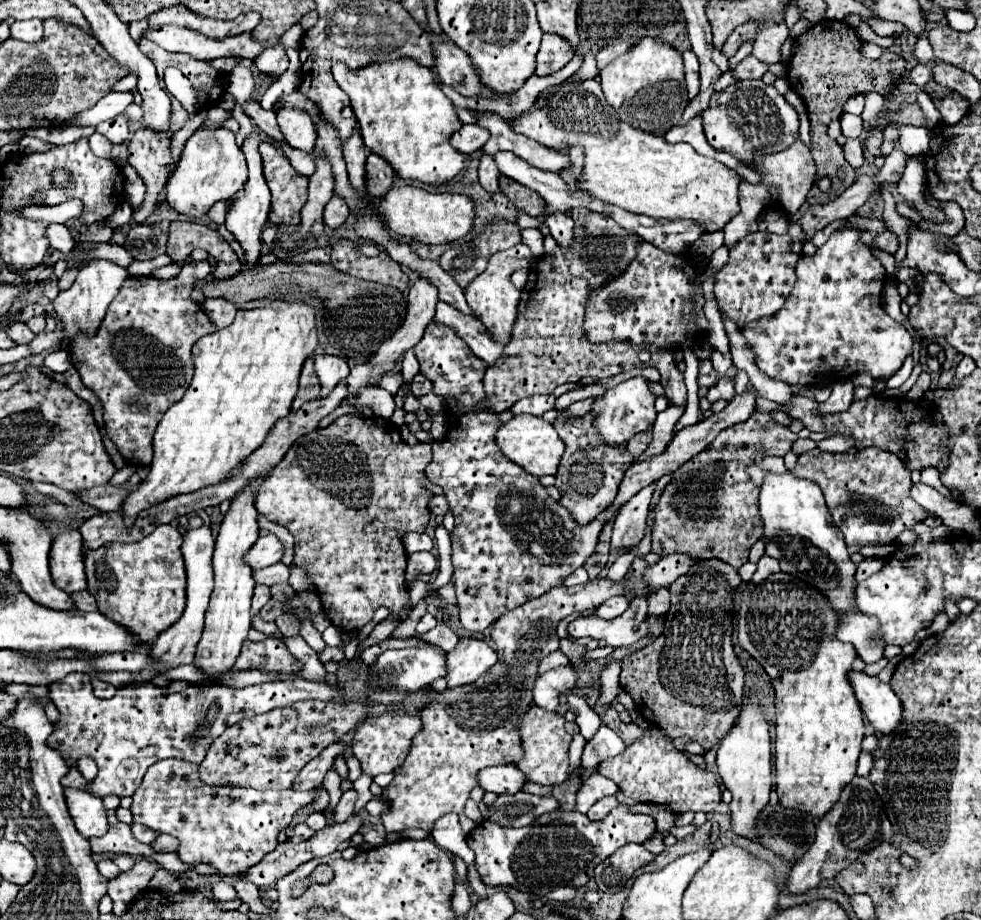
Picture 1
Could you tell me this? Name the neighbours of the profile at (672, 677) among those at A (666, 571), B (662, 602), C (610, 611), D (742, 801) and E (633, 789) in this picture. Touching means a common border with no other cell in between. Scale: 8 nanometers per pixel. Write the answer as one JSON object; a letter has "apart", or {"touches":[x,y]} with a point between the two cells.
{"A":{"touches":[683,574]},"B":{"touches":[670,600]},"C":"apart","D":{"touches":[736,721]},"E":{"touches":[636,707]}}

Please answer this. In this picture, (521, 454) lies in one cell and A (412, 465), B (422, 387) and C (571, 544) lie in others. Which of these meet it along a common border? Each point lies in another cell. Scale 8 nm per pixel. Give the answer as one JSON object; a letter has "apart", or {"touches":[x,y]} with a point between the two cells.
{"A":"apart","B":"apart","C":{"touches":[510,459]}}

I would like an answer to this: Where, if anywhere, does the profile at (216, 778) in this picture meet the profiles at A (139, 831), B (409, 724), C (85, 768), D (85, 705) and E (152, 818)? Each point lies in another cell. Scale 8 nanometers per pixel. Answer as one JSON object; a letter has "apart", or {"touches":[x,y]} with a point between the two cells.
{"A":"apart","B":{"touches":[370,716]},"C":"apart","D":{"touches":[259,714]},"E":{"touches":[237,786]}}

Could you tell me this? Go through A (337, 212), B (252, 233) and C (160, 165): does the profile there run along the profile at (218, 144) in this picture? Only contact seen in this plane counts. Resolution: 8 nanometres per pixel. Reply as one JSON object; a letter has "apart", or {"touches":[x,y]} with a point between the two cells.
{"A":"apart","B":{"touches":[246,166]},"C":{"touches":[169,177]}}

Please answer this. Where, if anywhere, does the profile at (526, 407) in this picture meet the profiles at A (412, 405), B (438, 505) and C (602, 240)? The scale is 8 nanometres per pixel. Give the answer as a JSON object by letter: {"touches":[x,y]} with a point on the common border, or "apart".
{"A":"apart","B":"apart","C":{"touches":[527,396]}}

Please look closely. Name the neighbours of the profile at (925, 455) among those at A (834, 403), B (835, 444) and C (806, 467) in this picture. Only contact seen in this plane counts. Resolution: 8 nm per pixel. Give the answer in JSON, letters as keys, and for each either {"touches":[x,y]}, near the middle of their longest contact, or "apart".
{"A":{"touches":[833,412]},"B":{"touches":[846,436]},"C":{"touches":[885,451]}}

